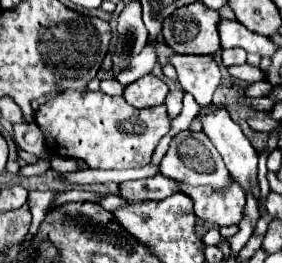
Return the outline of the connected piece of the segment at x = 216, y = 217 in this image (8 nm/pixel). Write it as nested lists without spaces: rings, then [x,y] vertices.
[[[230,178],[226,188],[214,190],[212,186],[188,186],[184,184],[184,194],[192,196],[194,212],[198,218],[208,220],[216,226],[230,226],[238,224],[242,218],[242,208],[246,202],[244,188]]]

